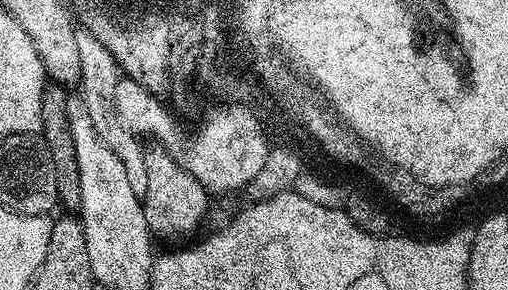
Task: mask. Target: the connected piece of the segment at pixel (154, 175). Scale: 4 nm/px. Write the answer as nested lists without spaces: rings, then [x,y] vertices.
[[[157,143],[146,149],[144,164],[148,171],[148,191],[141,197],[142,210],[151,234],[155,238],[186,237],[196,232],[198,224],[206,217],[208,190]]]

